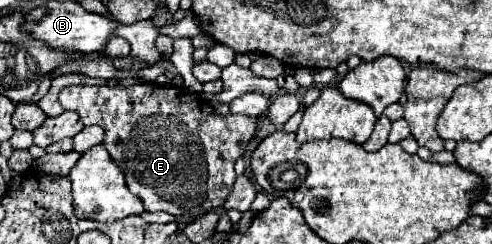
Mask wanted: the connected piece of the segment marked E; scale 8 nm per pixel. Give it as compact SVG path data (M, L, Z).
M131 84L131 86L67 86L61 90L59 94L59 102L65 110L73 110L81 116L83 124L85 126L91 126L91 124L97 124L105 130L105 148L107 152L113 156L113 162L123 170L125 174L125 180L127 180L127 186L129 190L141 198L143 206L147 212L167 212L167 214L173 214L173 216L201 216L217 206L221 206L225 202L225 198L229 196L229 190L233 190L233 182L235 182L235 170L233 170L233 164L235 160L245 152L249 140L253 138L255 130L257 130L257 118L249 118L249 116L239 116L239 114L233 114L233 116L221 116L213 110L213 106L209 102L205 102L199 94L191 94L187 92L185 86L175 86L175 84L169 84L169 86L161 86L161 84Z

